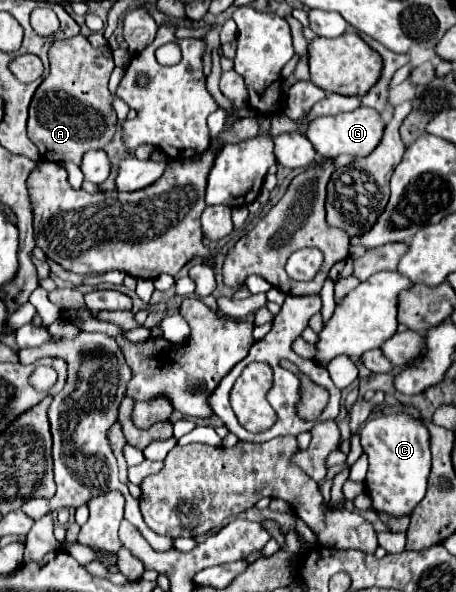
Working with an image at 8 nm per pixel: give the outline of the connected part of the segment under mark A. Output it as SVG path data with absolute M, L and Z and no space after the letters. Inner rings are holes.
M76 34L66 40L56 40L52 48L48 50L50 60L50 74L44 78L44 82L34 92L34 98L30 102L30 116L28 116L28 138L40 148L40 154L46 160L72 160L80 164L80 156L88 148L104 148L112 136L114 128L118 124L118 118L112 110L112 96L108 92L108 78L112 74L114 62L112 62L112 50L110 46L94 48L88 44L88 40L82 34Z

